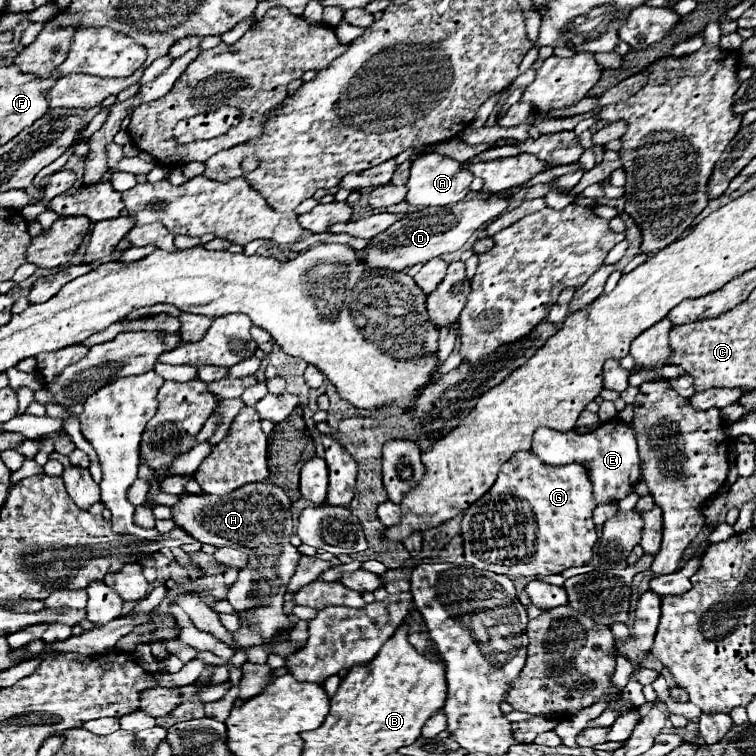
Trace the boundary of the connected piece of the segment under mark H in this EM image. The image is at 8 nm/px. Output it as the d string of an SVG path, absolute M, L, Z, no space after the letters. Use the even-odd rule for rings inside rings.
M255 482L245 484L243 488L237 488L237 492L229 492L229 496L223 498L209 494L181 494L179 502L171 510L175 524L185 528L185 532L189 532L195 540L213 546L241 544L249 554L249 564L239 570L237 582L227 594L227 600L233 604L237 614L241 614L241 628L233 634L235 642L241 648L271 646L281 632L289 632L291 624L287 614L283 614L283 596L301 554L289 542L293 534L293 518L291 500L287 494L269 482ZM257 610L267 610L267 618L259 616Z

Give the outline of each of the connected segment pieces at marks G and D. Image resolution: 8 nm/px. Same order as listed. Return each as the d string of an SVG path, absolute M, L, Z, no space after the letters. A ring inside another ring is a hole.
M531 450L517 452L509 462L501 466L493 488L463 514L461 528L465 540L465 558L473 568L491 570L509 578L547 576L559 574L571 566L583 566L591 560L593 546L597 542L593 524L595 506L597 502L593 500L589 474L581 464L551 466L543 460L537 460Z
M507 194L489 196L489 198L473 198L453 206L453 212L443 216L407 216L395 222L389 230L381 232L371 240L371 246L365 252L365 264L373 268L391 268L391 270L405 270L419 262L427 262L435 256L455 252L465 246L465 242L487 222L495 220L501 212L509 208L511 198Z

